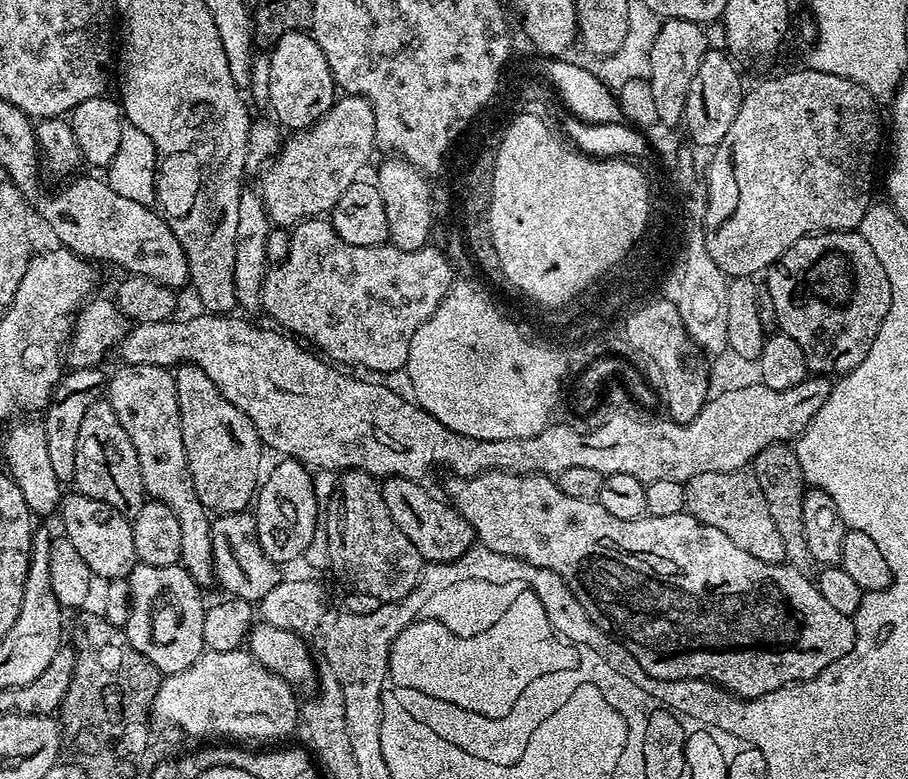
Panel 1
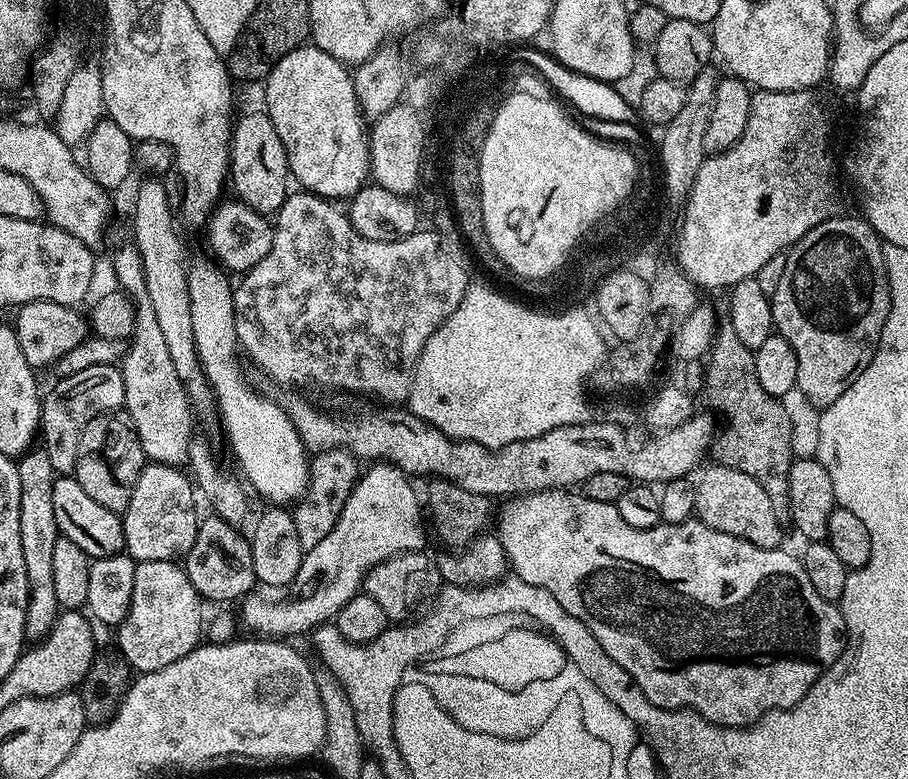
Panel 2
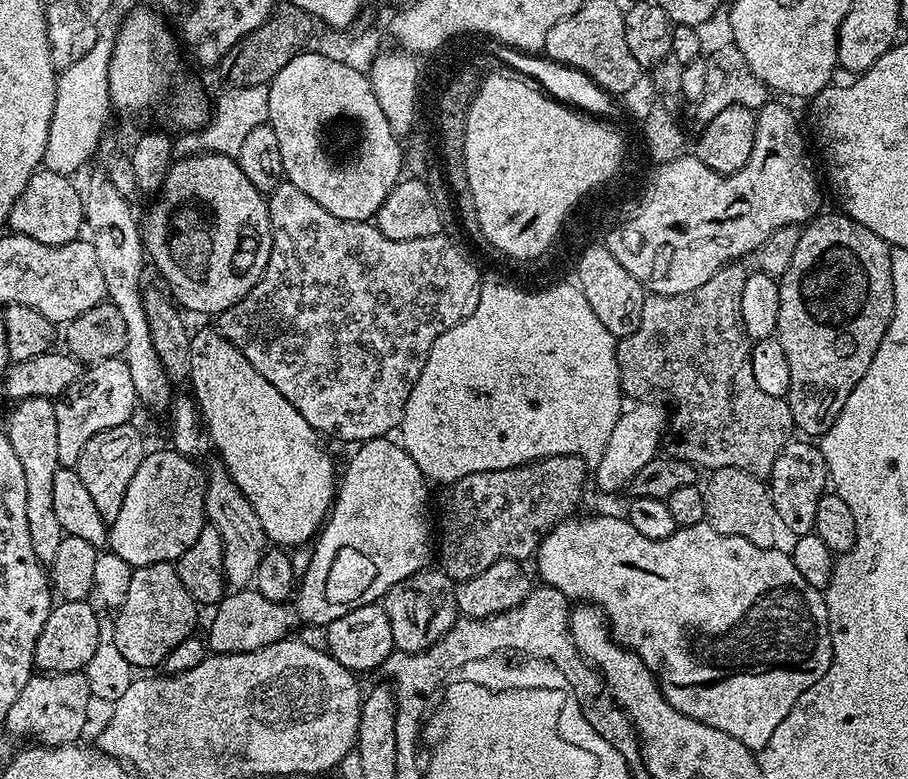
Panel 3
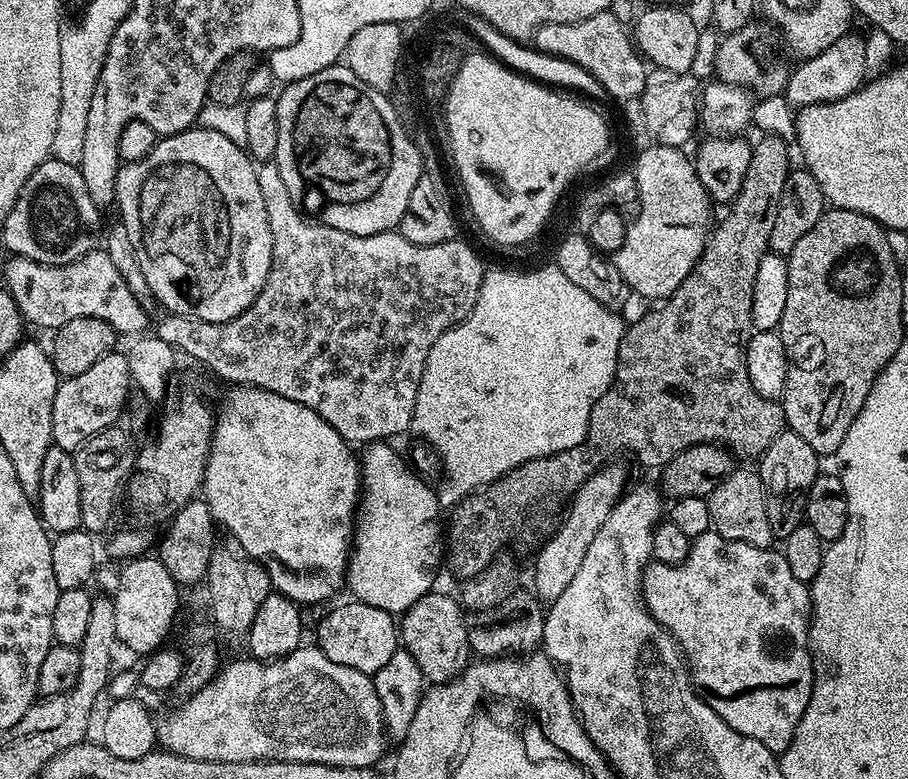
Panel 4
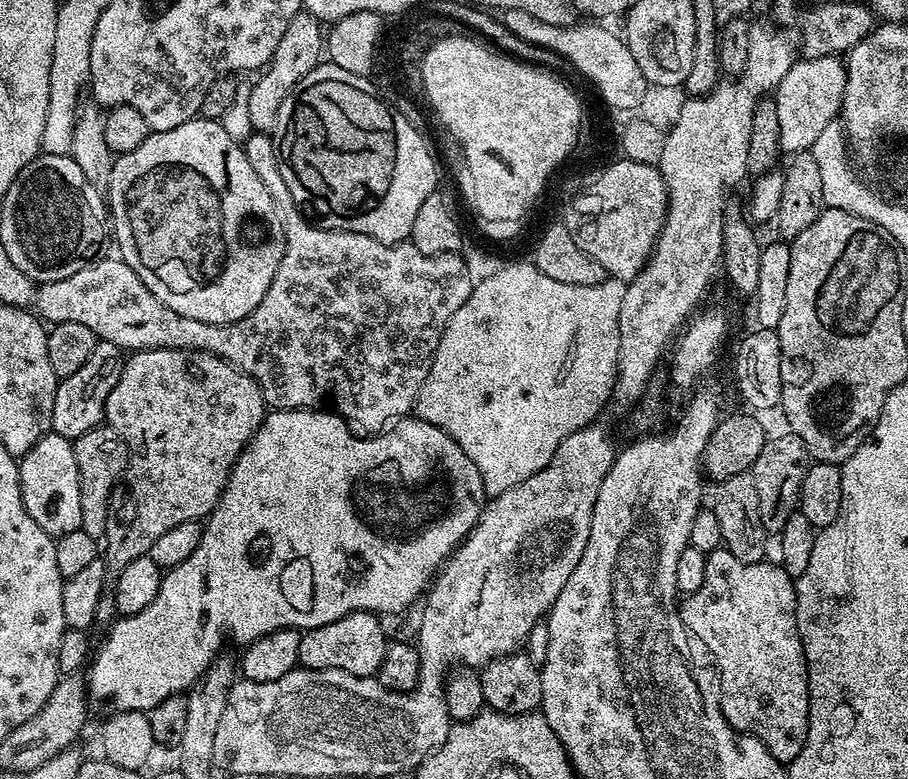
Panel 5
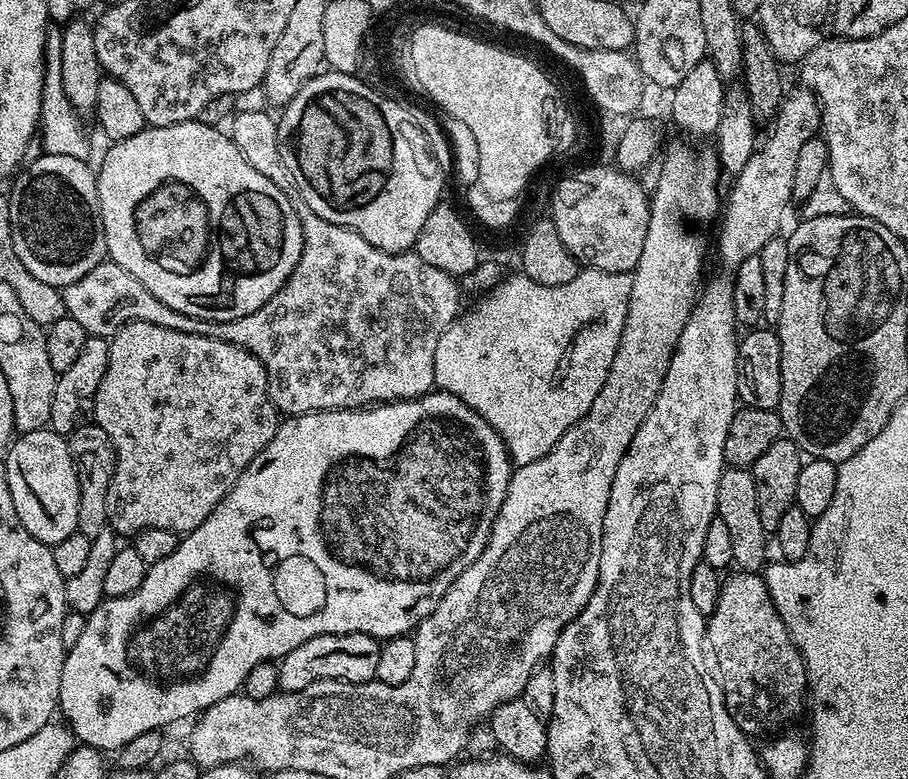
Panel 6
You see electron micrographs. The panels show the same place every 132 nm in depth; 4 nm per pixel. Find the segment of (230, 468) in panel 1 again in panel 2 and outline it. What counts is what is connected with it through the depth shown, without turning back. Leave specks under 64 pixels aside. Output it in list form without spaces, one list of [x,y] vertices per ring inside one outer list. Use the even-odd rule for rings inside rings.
[[[144,180],[136,188],[136,201],[132,204],[132,236],[138,254],[142,254],[142,266],[146,274],[146,294],[150,298],[150,306],[154,306],[154,314],[158,318],[158,326],[170,350],[170,358],[174,361],[174,371],[178,374],[178,382],[188,395],[193,409],[200,410],[213,403],[212,388],[208,385],[206,374],[200,365],[200,359],[194,346],[194,325],[190,319],[190,290],[188,289],[188,268],[184,264],[184,244],[176,233],[174,204],[168,201],[168,188],[160,180]]]

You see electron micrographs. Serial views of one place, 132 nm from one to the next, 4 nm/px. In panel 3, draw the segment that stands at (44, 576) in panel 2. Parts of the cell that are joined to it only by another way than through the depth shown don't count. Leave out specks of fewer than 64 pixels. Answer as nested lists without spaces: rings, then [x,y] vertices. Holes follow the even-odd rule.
[[[49,397],[26,398],[17,400],[11,405],[12,413],[8,416],[6,431],[10,438],[10,446],[14,446],[14,454],[26,477],[26,527],[30,529],[30,542],[34,545],[34,558],[45,566],[51,566],[56,557],[58,546],[65,536],[62,526],[58,526],[58,517],[54,514],[54,474],[61,468],[58,462],[58,418],[55,403]]]

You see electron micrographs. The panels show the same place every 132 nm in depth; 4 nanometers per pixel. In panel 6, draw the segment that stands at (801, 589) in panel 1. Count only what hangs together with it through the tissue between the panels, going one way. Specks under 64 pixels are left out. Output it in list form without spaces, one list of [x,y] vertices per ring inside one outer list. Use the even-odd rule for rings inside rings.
[[[743,570],[733,573],[721,583],[718,602],[707,617],[706,644],[723,681],[724,705],[730,718],[749,738],[780,734],[791,720],[799,718],[803,708],[805,711],[808,671],[770,598],[763,575]]]

